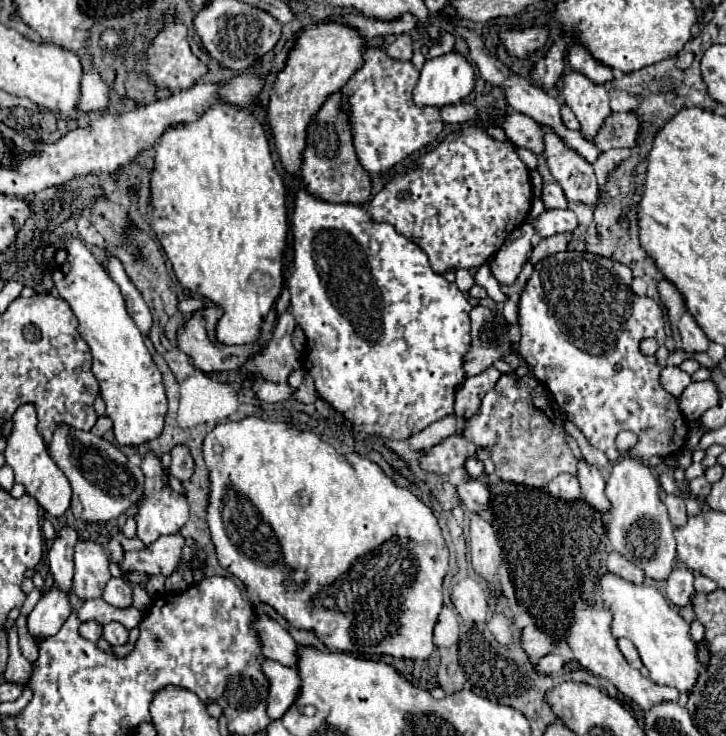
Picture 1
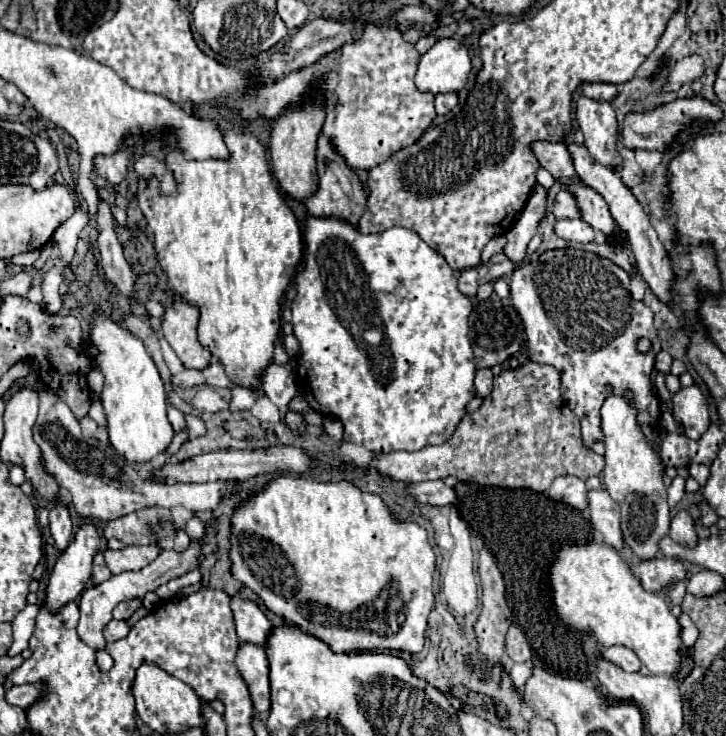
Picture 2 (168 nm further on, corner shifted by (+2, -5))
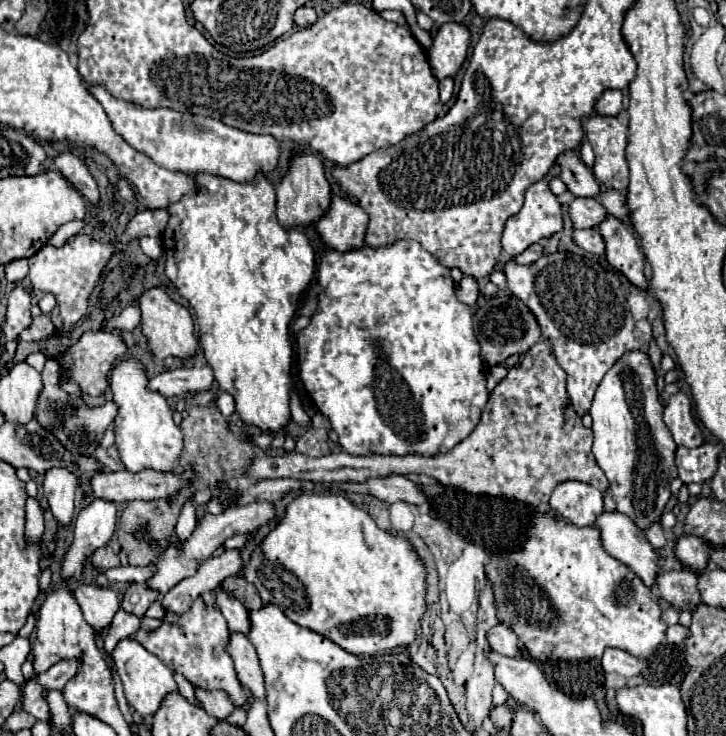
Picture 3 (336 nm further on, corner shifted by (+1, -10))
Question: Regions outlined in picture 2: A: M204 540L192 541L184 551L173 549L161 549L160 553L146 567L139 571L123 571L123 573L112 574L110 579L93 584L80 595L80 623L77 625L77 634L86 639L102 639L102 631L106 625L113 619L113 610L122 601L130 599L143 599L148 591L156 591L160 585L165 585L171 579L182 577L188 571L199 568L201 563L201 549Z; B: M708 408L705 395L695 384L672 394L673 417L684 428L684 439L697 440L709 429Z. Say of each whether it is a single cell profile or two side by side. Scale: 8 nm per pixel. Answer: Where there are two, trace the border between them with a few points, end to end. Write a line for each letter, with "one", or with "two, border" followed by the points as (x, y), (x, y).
A: one
B: one

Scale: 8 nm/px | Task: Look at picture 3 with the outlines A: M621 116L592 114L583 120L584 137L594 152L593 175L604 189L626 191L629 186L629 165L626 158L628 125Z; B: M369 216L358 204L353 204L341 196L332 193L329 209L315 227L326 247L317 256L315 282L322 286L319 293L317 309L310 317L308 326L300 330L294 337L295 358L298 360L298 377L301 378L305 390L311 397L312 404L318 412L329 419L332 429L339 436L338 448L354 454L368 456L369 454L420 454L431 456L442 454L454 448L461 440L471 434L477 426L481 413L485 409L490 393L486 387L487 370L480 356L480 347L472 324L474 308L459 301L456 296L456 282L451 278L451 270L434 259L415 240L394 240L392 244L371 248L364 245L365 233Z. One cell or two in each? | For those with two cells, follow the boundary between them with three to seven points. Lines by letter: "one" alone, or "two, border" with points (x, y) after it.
A: one
B: two, border (363, 244), (361, 247), (355, 247), (346, 251), (326, 247)

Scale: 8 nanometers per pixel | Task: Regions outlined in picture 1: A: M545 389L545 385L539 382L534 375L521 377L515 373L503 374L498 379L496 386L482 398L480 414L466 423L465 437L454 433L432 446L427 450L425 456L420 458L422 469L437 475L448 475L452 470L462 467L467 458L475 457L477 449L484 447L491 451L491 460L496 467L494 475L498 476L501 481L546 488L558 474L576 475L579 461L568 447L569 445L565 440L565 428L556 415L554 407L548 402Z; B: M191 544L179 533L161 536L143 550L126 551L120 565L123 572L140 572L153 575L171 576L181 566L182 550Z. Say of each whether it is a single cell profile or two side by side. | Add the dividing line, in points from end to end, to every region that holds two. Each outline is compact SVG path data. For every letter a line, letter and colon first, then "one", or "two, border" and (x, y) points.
A: one
B: one

